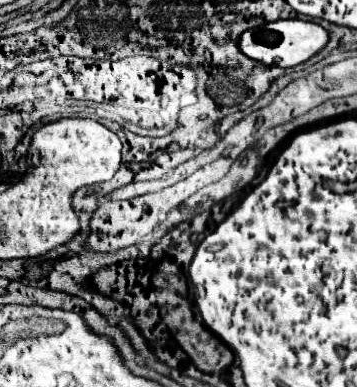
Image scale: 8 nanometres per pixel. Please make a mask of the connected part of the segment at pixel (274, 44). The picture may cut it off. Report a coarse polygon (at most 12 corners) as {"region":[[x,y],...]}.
{"region":[[303,19],[241,35],[241,51],[265,65],[295,67],[329,43]]}

